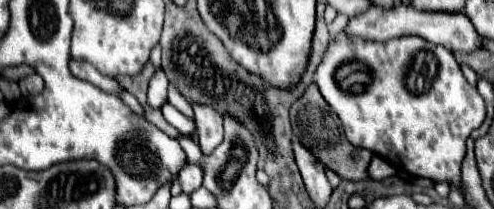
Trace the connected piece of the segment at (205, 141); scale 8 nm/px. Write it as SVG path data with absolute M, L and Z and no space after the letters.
M191 102L191 106L197 122L199 146L203 154L211 154L223 140L223 118L213 106L195 106L195 102Z

